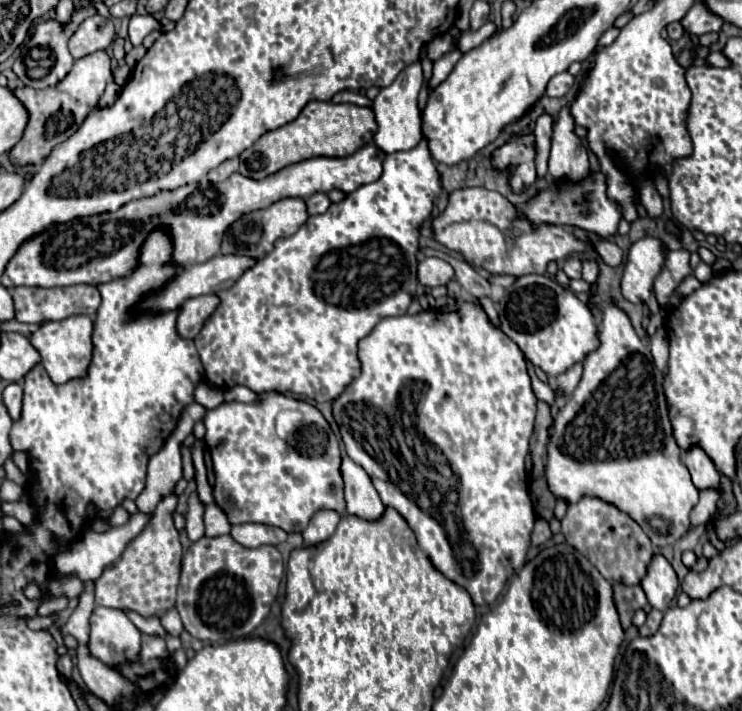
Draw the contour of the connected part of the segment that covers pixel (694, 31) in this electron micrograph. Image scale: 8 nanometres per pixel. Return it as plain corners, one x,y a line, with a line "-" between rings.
705,3
693,5
691,11
687,13
687,17
683,17
683,21
681,21
681,25
685,27
685,31
691,33
691,35
703,35
703,33
719,31
723,23
725,21
719,15
711,13

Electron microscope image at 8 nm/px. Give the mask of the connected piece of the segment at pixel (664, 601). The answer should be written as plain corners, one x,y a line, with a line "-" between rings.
663,555
653,557
653,561
647,569
647,577
641,581
641,587
643,587
651,607
665,611
673,603
679,581
677,581
677,575
675,575
671,563

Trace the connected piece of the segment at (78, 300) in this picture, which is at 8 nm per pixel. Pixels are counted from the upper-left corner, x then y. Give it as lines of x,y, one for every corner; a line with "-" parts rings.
73,285
73,287
13,287
11,289
13,301
15,301
15,311
17,311
17,321
21,323
45,323
45,321
59,321
67,319
71,315
89,315
95,317
99,305
101,305
101,295
97,287
93,285

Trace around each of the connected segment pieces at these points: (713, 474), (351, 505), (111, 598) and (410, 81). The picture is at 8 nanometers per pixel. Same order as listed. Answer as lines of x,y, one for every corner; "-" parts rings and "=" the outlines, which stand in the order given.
691,447
689,451
683,453
681,457
683,465
689,469
691,479
699,491
703,489
719,489
719,471
715,469
713,461
703,453
699,447
=
343,455
343,465
341,465
343,481
345,481
345,501
347,501
347,513
367,519
367,521
377,521
385,513
385,505
373,487
369,475
353,463
347,455
=
172,492
164,497
143,531
129,541
117,563
103,569
101,577
95,581
95,603
113,609
131,609
143,617
161,617
167,609
175,605
179,571
181,571
181,543
179,533
173,525
173,513
178,497
=
415,61
411,65
407,65
399,77
385,89
379,91
379,95
373,101
373,111
377,115
377,125
379,131
375,133
375,145
385,151
385,153
395,153
395,151
407,151
413,149
423,135
419,133
419,105
417,105
417,97
419,97
419,89
423,83
423,71
421,71
421,63

